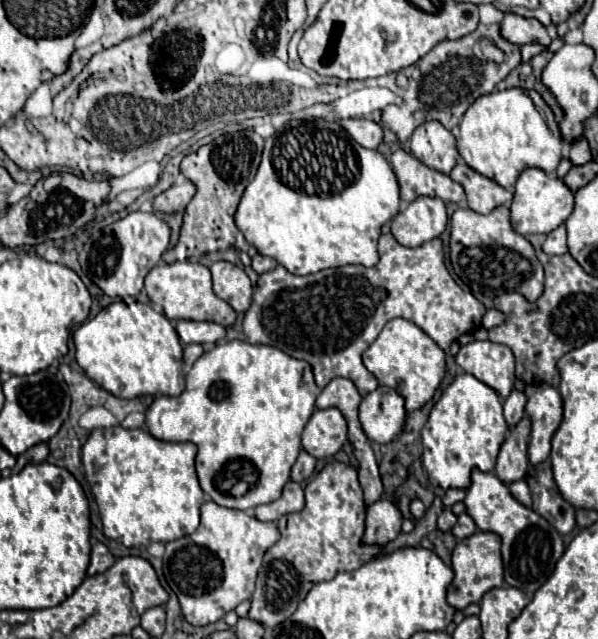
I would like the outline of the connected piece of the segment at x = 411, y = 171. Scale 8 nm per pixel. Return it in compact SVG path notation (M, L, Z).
M397 149L391 155L391 167L397 175L401 187L401 199L413 201L419 195L439 197L445 203L465 203L465 193L459 183L455 183L449 175L439 173L427 165L423 165L411 153Z

